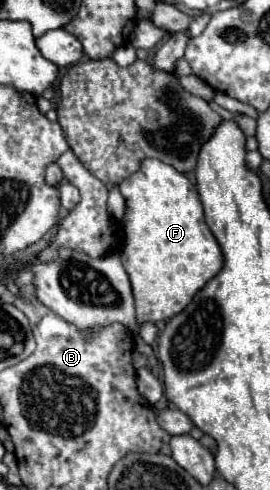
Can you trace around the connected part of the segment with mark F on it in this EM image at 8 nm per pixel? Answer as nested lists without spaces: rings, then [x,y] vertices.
[[[146,159],[118,189],[126,199],[126,213],[120,221],[126,241],[120,257],[132,283],[138,323],[170,319],[222,269],[222,251],[204,221],[196,187],[172,165]]]

